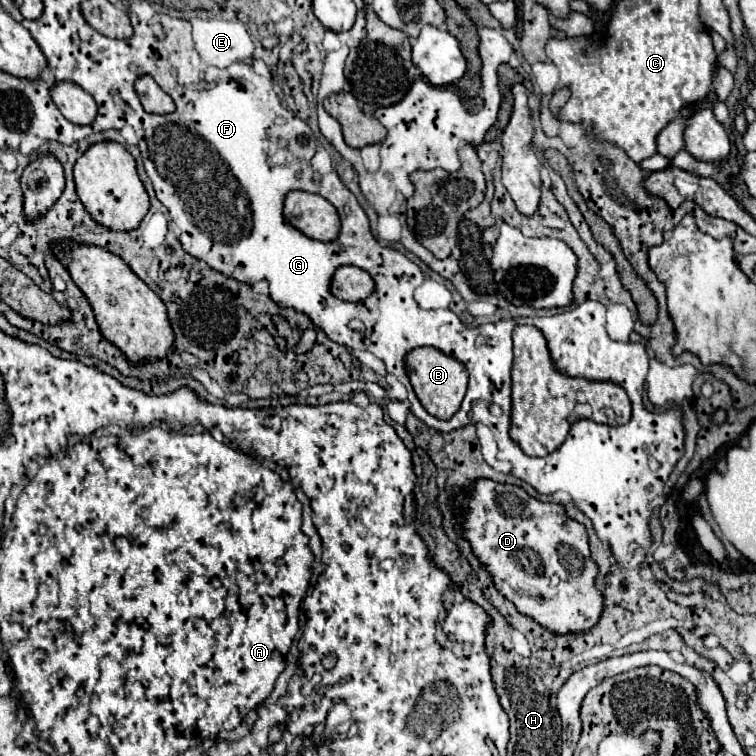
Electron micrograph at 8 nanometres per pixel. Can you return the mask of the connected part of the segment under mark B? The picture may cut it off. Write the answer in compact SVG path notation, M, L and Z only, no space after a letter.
M418 347L408 353L406 371L408 371L410 383L420 399L420 403L424 405L424 409L430 415L446 421L460 409L460 403L462 403L462 399L466 395L466 387L468 387L468 371L464 367L464 363L460 363L452 355L442 353L436 347Z

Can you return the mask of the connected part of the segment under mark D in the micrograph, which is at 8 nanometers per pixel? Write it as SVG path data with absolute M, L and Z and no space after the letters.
M478 479L474 491L458 493L456 501L466 509L464 517L464 537L470 541L472 551L480 557L480 561L490 571L496 589L510 599L516 609L546 627L554 635L570 635L590 631L602 611L604 611L604 595L596 587L598 565L590 557L588 533L582 523L570 519L566 515L564 505L558 503L542 503L530 497L522 487L502 485L490 479Z

